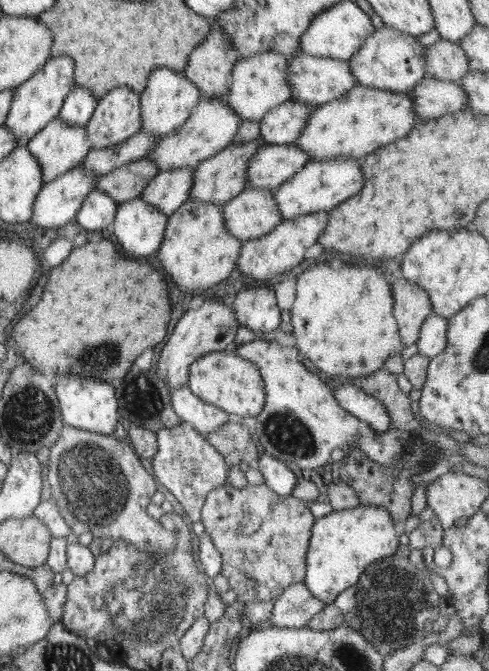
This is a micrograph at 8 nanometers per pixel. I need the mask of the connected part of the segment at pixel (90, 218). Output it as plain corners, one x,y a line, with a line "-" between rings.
94,188
84,199
75,218
83,231
110,230
117,205
114,198
108,196
106,192

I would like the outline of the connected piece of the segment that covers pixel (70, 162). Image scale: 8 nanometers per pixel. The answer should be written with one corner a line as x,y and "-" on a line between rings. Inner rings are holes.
60,116
54,118
26,146
42,168
44,184
84,162
91,150
85,126
68,127
61,121

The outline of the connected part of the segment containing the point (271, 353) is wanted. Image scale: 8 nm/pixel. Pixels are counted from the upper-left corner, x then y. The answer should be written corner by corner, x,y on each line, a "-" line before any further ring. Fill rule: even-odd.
254,340
244,345
232,346
232,351
237,356
240,356
241,358
244,358
245,360
248,360
249,362
252,362
254,365
256,365
256,367
258,367
260,375
262,376
265,385
265,403
264,407
262,407
262,411
260,411
260,413
255,416
256,426
253,433
254,437
256,438
257,444
263,447
264,453
266,455
269,455
272,459
275,459
276,461
280,460
281,462
284,462
287,466
295,465
298,468
308,468
308,470
312,470
312,468
316,468
316,466
324,466
326,462
332,462
332,452
334,452
334,450
342,450
347,455
350,454
350,451
352,451
353,449
359,449
360,453
363,453
366,457
369,458
369,460
372,460
374,463
380,465
390,465
394,460
400,459
403,456
402,450
404,450
404,448
408,450
408,444
410,444
410,441
408,440
412,435
409,431
401,431
390,428
388,429
388,431
382,431
382,433
378,433
378,431
372,430
370,424
361,421
360,419
358,419
358,417
350,414
349,412
346,412
346,410
344,410
344,408
342,408
342,406
338,404
338,400
334,399
333,391
328,387
328,384
320,380
318,375
312,374
312,372
309,372
309,370
304,367
301,362
302,356
300,355
299,351
295,346
281,346
275,341
266,342
266,340

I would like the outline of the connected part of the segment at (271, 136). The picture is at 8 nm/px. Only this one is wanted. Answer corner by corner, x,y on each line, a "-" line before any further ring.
291,99
271,108
259,121
262,140
268,145
296,142
314,108
312,104
302,104

